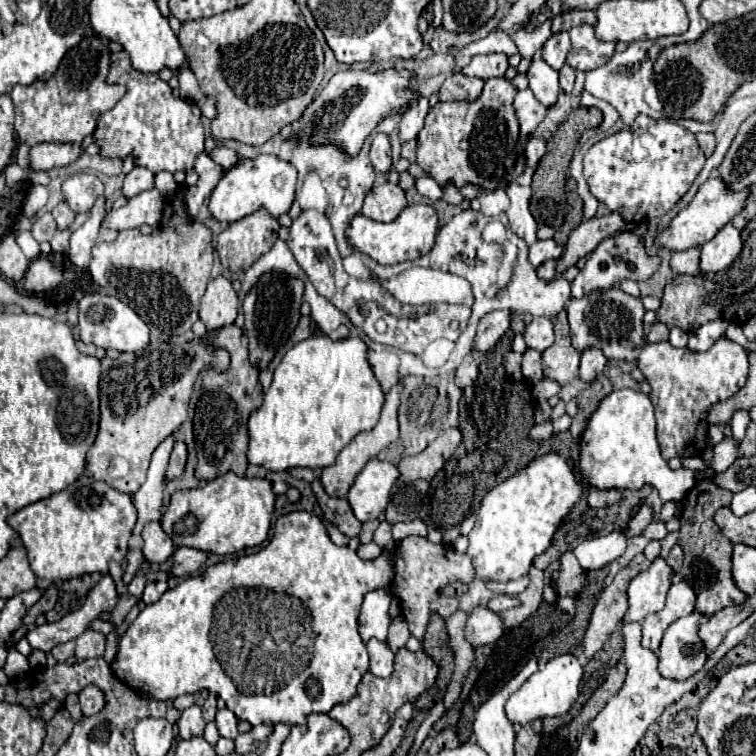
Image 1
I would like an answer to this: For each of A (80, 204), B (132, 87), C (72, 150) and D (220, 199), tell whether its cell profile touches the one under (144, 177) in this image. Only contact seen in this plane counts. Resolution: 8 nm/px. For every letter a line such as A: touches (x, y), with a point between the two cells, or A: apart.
A: apart
B: touches (145, 168)
C: apart
D: apart

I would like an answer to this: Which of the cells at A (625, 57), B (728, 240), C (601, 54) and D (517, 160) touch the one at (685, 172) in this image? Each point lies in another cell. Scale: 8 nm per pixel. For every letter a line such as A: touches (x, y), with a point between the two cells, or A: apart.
A: touches (634, 119)
B: apart
C: apart
D: apart

